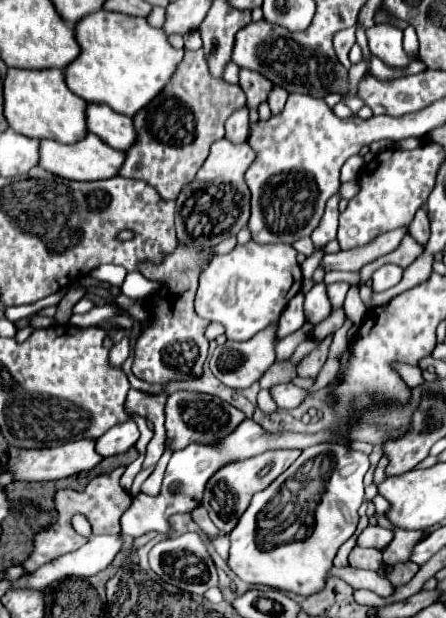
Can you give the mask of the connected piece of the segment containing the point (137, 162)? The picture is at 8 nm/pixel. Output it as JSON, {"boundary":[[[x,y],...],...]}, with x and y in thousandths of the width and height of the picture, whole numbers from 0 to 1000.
{"boundary":[[[455,79],[419,83],[415,95],[397,105],[388,131],[316,183],[298,186],[307,235],[280,244],[280,267],[267,273],[267,286],[325,293],[370,325],[397,322],[410,299],[428,296],[460,264],[469,238],[504,218],[500,202],[509,189],[545,170],[549,150],[536,138],[469,121]]]}

